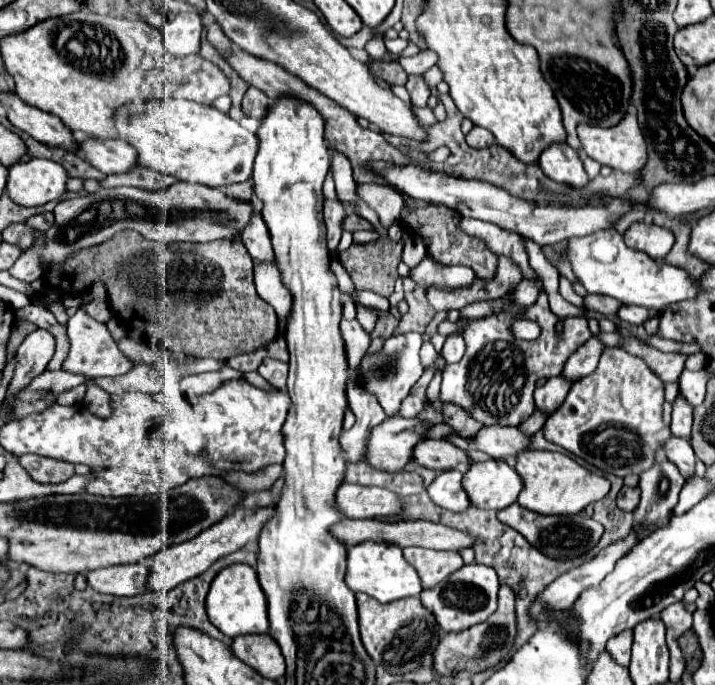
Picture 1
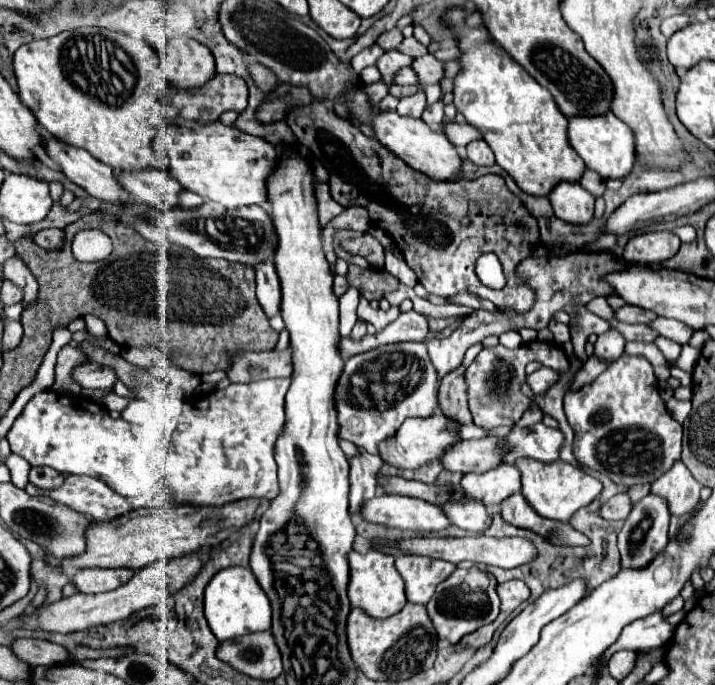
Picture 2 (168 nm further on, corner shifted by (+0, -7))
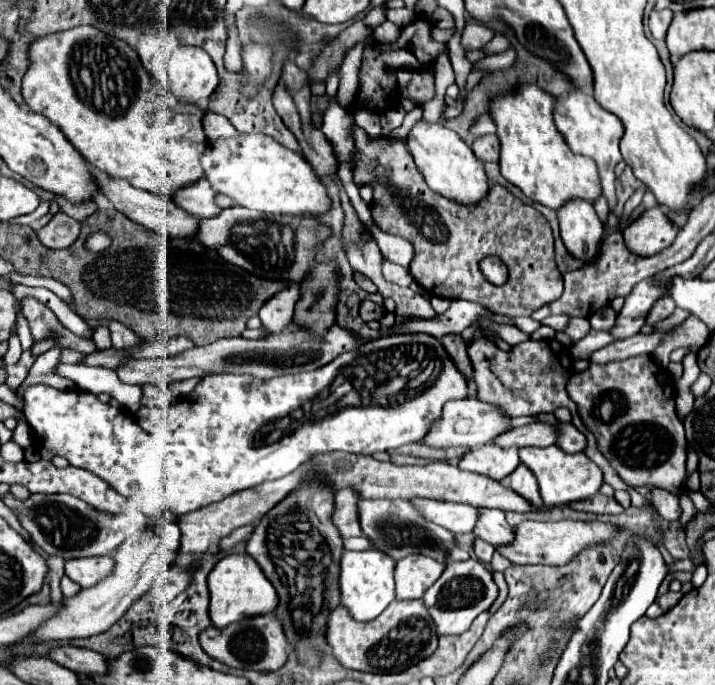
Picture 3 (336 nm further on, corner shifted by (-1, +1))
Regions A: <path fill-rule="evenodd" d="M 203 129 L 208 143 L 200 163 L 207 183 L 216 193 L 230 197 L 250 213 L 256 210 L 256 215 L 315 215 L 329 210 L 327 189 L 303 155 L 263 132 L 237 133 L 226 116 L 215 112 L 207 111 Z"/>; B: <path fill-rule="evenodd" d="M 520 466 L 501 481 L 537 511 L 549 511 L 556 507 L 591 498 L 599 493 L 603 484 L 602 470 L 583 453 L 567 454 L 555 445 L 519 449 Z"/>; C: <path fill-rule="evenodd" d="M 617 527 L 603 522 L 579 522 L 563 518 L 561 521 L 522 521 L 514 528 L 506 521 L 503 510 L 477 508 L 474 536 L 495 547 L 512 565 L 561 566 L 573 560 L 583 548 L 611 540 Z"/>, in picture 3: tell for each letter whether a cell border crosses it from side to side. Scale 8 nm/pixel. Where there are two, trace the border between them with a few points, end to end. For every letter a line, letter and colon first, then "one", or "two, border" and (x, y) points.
A: two, border (237, 133), (231, 136), (218, 137), (208, 142)
B: two, border (520, 463), (533, 475), (544, 509)
C: two, border (513, 528), (513, 536), (507, 543), (494, 546)

